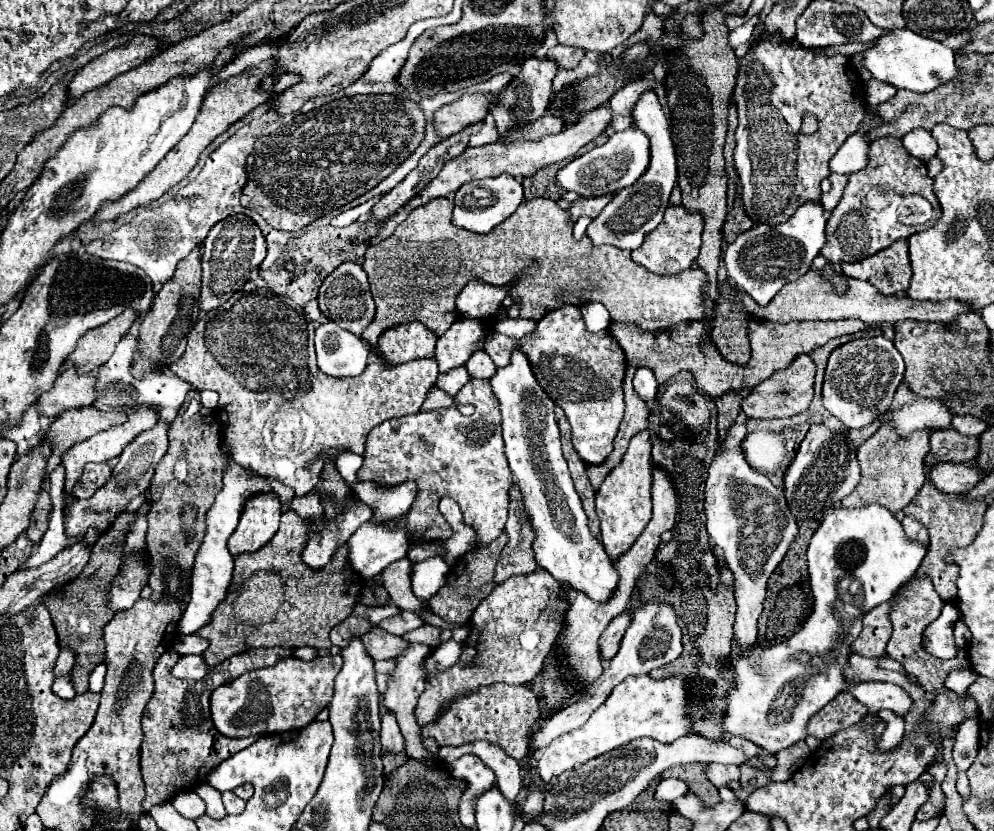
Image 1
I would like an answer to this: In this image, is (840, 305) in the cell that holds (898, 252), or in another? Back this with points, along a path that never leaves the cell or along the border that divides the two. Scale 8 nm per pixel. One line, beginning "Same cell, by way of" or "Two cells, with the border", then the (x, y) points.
Two cells, with the border (847, 278), (855, 278), (861, 281), (869, 282), (870, 284), (873, 284), (882, 294), (884, 294), (884, 296), (905, 293)

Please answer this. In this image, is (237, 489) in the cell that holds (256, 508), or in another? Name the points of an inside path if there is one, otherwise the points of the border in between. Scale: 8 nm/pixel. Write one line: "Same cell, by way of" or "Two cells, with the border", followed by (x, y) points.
Two cells, with the border (235, 557), (230, 554), (227, 543), (240, 523), (242, 512), (248, 500), (262, 494), (275, 494), (284, 510)

